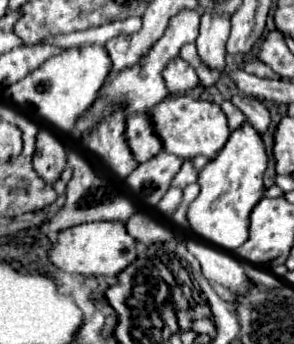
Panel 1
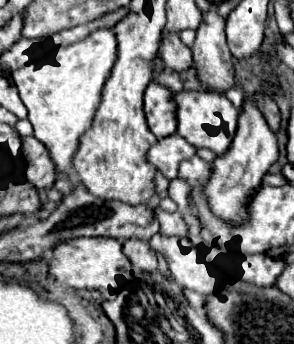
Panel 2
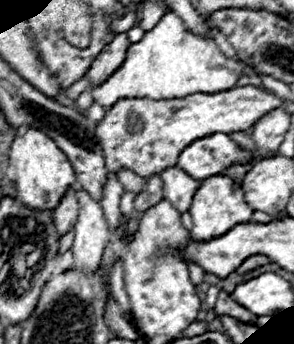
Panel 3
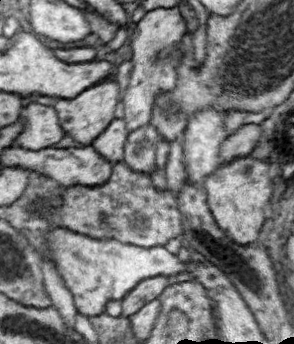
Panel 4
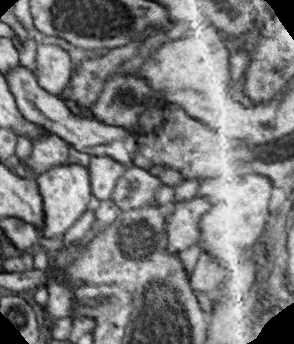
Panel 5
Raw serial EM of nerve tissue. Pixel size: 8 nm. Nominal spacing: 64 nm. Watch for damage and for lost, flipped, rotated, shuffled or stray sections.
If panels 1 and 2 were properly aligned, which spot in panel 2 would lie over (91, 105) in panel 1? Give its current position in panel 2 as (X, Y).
(108, 80)

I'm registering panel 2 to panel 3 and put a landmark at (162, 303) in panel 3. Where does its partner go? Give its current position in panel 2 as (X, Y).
(271, 217)

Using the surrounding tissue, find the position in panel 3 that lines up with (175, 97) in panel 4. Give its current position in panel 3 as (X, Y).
(129, 246)

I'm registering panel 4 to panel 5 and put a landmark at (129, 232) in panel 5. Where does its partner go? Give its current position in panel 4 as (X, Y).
(159, 111)

